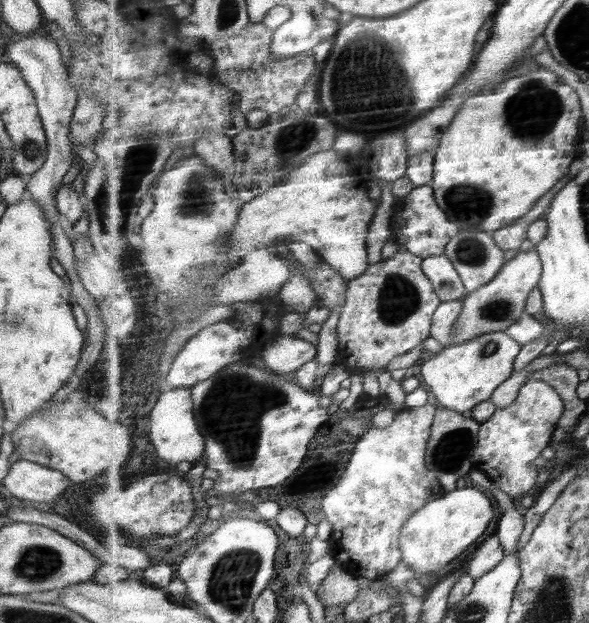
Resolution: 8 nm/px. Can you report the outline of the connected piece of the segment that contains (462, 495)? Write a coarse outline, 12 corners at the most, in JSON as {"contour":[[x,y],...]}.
{"contour":[[476,487],[444,492],[406,523],[417,577],[448,567],[496,517]]}

